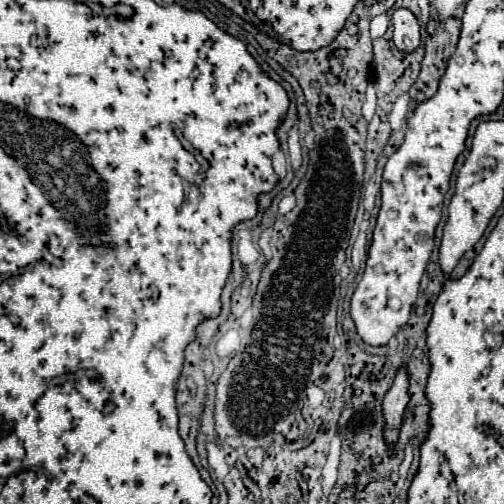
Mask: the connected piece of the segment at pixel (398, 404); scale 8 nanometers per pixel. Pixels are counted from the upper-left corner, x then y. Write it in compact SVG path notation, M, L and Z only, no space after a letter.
M399 368L393 386L389 388L389 392L385 394L383 400L383 414L385 414L385 440L389 444L393 444L399 436L399 428L401 428L401 418L405 412L405 406L409 402L409 380L407 380L407 372L405 368Z

